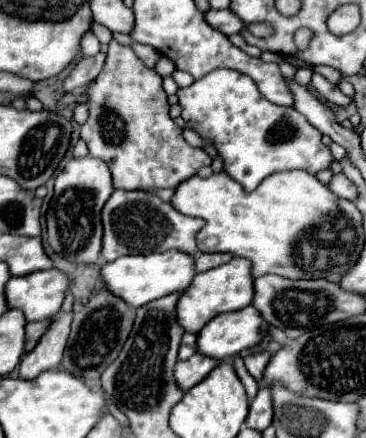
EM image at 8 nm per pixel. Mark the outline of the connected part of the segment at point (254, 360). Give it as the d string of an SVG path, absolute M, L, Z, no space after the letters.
M259 352L259 354L251 354L251 356L245 358L245 366L247 366L249 374L251 374L257 382L263 380L263 368L267 366L267 360L269 360L269 358L271 358L269 352Z

